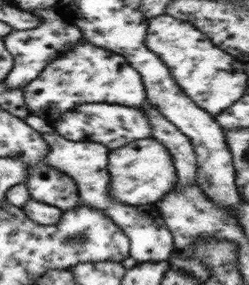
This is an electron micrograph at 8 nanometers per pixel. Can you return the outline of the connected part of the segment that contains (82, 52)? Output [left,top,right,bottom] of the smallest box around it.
[24,41,145,123]

